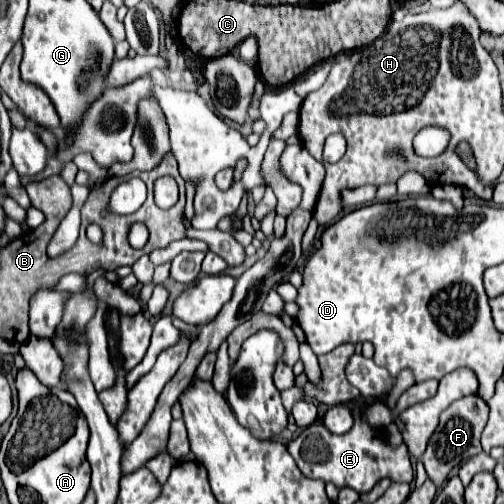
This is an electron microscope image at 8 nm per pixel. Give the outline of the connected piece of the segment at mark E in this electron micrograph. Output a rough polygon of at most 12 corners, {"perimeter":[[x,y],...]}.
{"perimeter":[[360,420],[314,422],[286,448],[304,476],[360,494],[414,478],[406,446]]}

